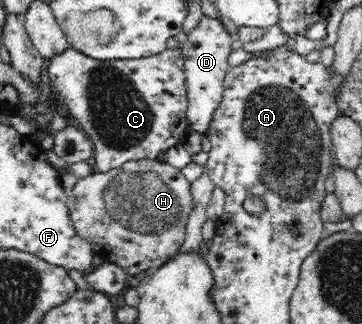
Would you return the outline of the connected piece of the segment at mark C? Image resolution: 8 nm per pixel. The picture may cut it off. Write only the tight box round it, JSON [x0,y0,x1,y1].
[47,47,190,172]

